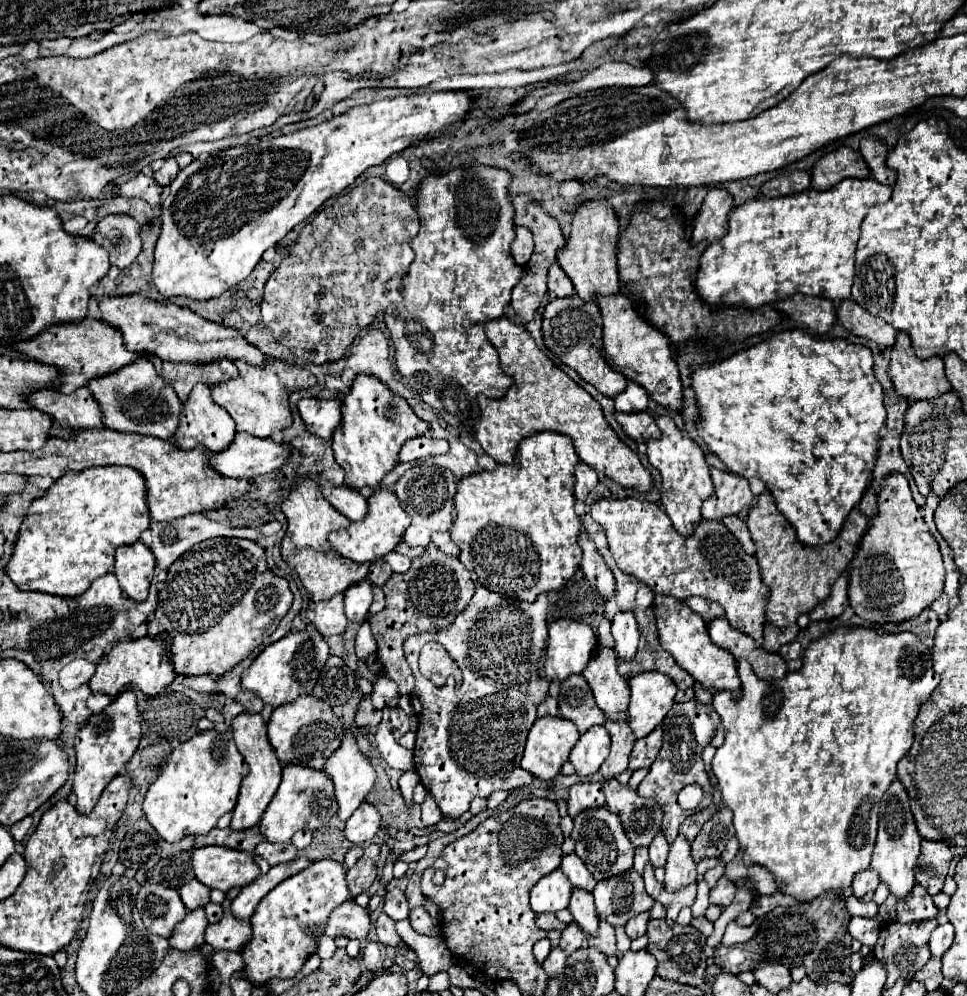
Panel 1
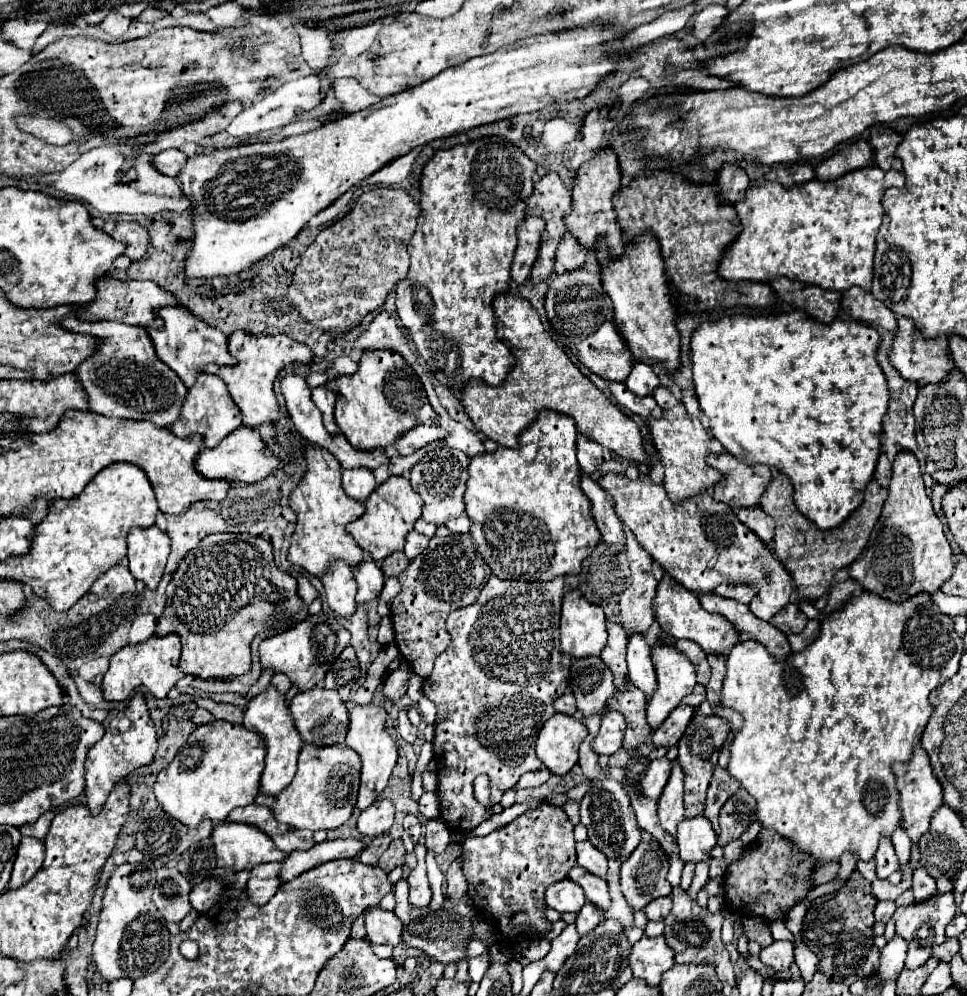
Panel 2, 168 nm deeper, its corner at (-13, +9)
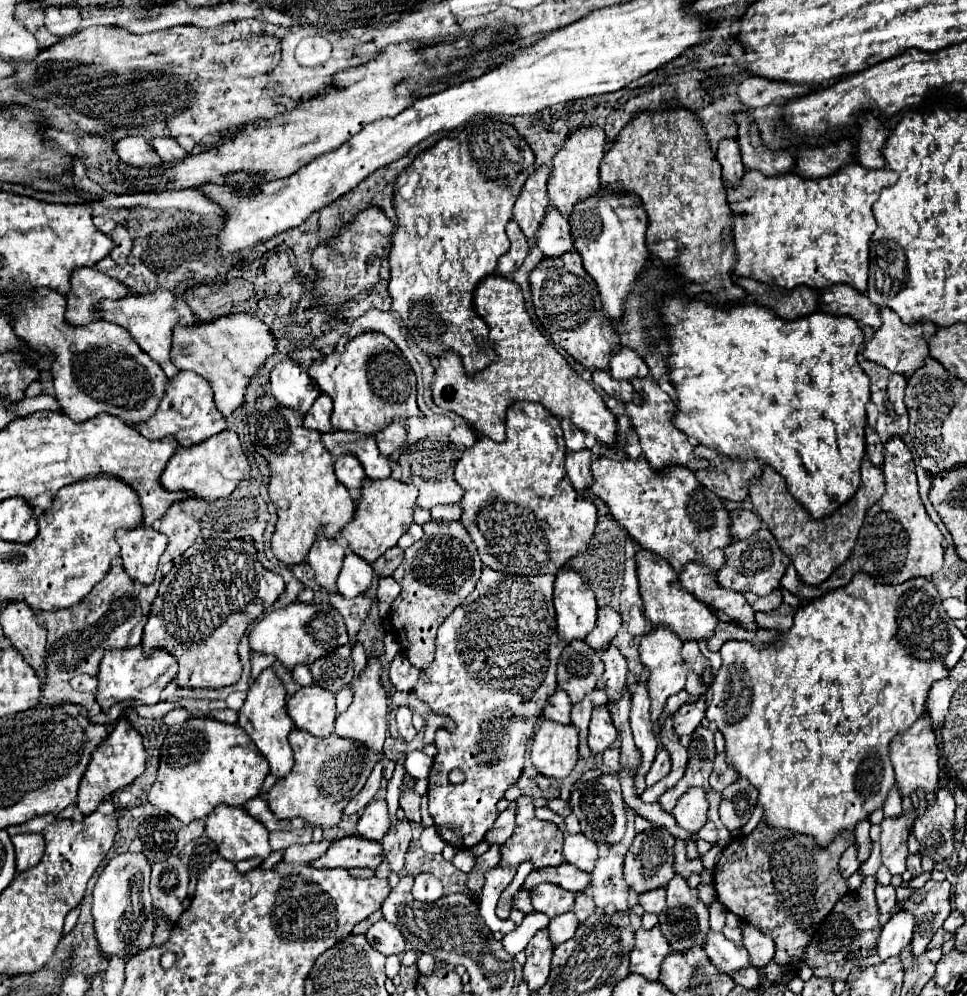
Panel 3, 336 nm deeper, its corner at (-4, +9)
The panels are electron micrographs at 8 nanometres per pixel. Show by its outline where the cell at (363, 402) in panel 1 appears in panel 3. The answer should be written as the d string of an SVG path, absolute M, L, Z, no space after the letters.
M360 334L342 352L328 352L308 368L308 376L334 400L332 426L346 432L374 434L398 416L422 416L416 404L416 376L410 362L384 334Z

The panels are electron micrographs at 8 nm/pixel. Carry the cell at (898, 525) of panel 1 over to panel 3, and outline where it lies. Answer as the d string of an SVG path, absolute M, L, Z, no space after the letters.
M890 438L886 444L884 454L884 476L886 476L886 494L866 512L864 524L860 528L860 536L850 558L820 586L806 586L800 582L796 568L790 564L784 578L782 588L798 596L802 602L814 600L828 590L846 586L856 572L872 574L880 584L902 584L910 578L922 576L932 578L936 570L942 566L942 534L938 526L926 514L926 508L918 496L918 482L914 472L914 460L908 446L900 438Z

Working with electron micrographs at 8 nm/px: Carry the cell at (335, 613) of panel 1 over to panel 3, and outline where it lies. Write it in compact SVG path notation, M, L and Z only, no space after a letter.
M318 534L316 542L312 544L312 550L308 552L308 564L316 572L316 582L328 592L336 592L336 578L346 554L344 544L338 542L338 538L330 540L324 538L324 534Z

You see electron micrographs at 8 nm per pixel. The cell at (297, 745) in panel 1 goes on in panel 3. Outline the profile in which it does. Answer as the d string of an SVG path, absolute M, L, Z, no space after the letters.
M316 684L300 688L288 700L288 714L296 722L296 728L314 736L330 736L336 720L334 694Z

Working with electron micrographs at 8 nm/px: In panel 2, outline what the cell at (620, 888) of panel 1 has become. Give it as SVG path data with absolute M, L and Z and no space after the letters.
M655 840L641 842L621 864L621 892L633 910L671 894L671 884L665 880L667 868L669 860Z

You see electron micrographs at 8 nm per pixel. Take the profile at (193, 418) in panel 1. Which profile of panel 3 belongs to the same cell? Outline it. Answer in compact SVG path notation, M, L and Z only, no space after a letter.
M180 370L176 374L176 378L172 378L168 382L164 398L160 400L156 414L152 414L152 418L146 418L144 422L132 424L132 428L140 430L142 434L148 434L148 438L152 438L152 440L160 440L164 436L174 436L178 440L178 444L186 448L186 446L200 444L200 442L208 440L210 436L214 436L216 432L224 430L226 420L214 408L212 388L208 386L208 382L204 382L204 378L200 378L188 370L186 372Z

